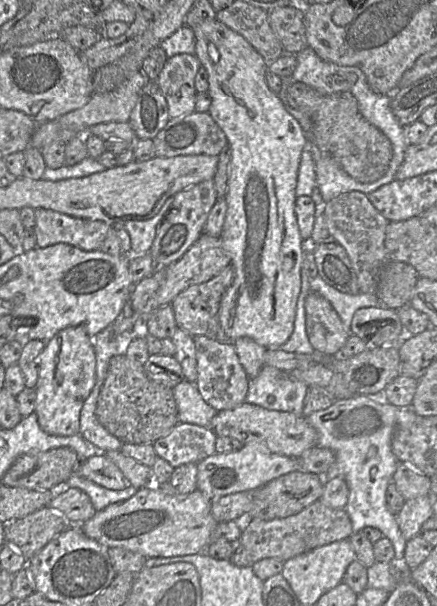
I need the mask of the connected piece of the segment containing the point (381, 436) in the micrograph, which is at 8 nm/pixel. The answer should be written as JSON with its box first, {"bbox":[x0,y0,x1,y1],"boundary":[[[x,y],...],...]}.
{"bbox":[305,395,407,560],"boundary":[[[355,395],[336,399],[328,408],[315,411],[305,419],[317,432],[316,446],[329,448],[335,453],[335,462],[323,478],[341,477],[346,481],[349,496],[344,509],[350,517],[353,534],[365,527],[379,529],[391,541],[394,559],[404,560],[407,540],[386,502],[386,490],[399,463],[391,448],[398,410],[397,406],[382,400],[379,395]]]}

